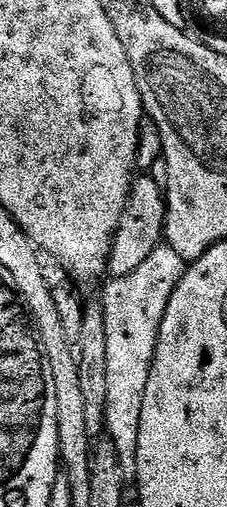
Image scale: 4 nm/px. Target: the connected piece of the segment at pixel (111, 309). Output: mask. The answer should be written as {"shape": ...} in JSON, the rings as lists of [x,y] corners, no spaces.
{"shape":[[[161,244],[156,250],[149,252],[149,260],[145,260],[141,268],[133,268],[129,276],[112,277],[101,299],[105,360],[109,360],[105,428],[116,448],[120,467],[127,480],[134,479],[137,468],[137,432],[141,428],[141,404],[145,404],[145,384],[149,384],[149,372],[155,359],[161,320],[177,284],[183,278],[184,269],[183,258],[177,256],[171,246]]]}

